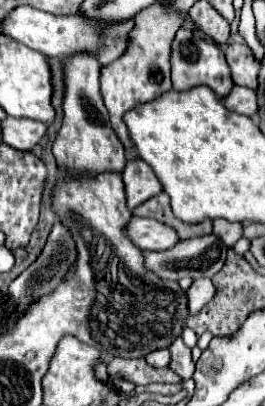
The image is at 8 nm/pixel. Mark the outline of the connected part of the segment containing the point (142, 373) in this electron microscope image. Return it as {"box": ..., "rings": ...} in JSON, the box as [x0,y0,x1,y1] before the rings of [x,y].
{"box":[108,358,182,384],"rings":[[[112,358],[108,362],[110,376],[122,376],[134,384],[150,384],[150,382],[176,382],[182,378],[172,368],[152,368],[144,358]]]}

